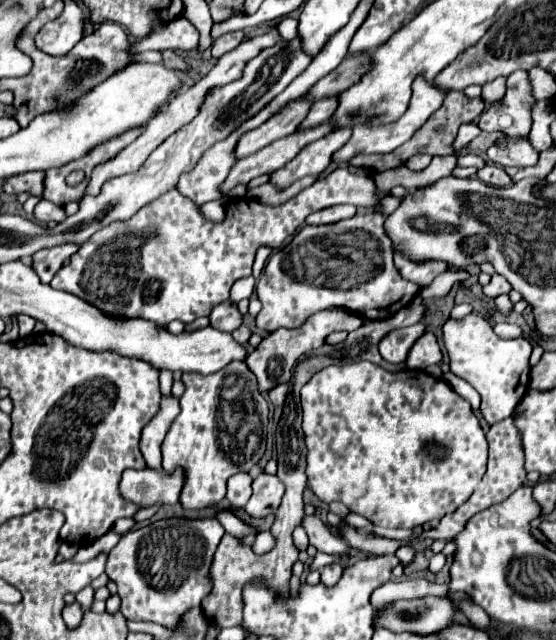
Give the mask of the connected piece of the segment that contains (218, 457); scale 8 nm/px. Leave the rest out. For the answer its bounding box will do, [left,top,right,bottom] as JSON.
[162,361,268,511]

